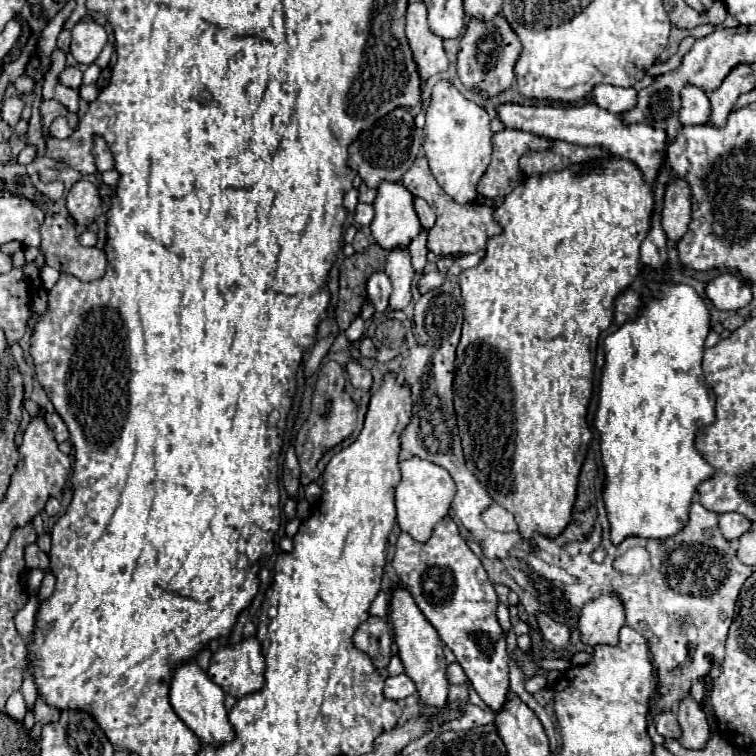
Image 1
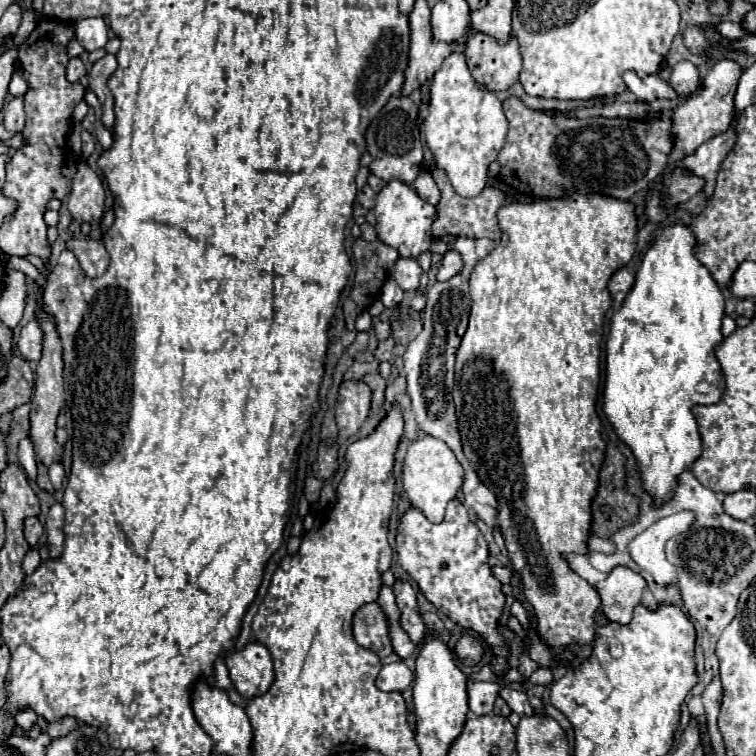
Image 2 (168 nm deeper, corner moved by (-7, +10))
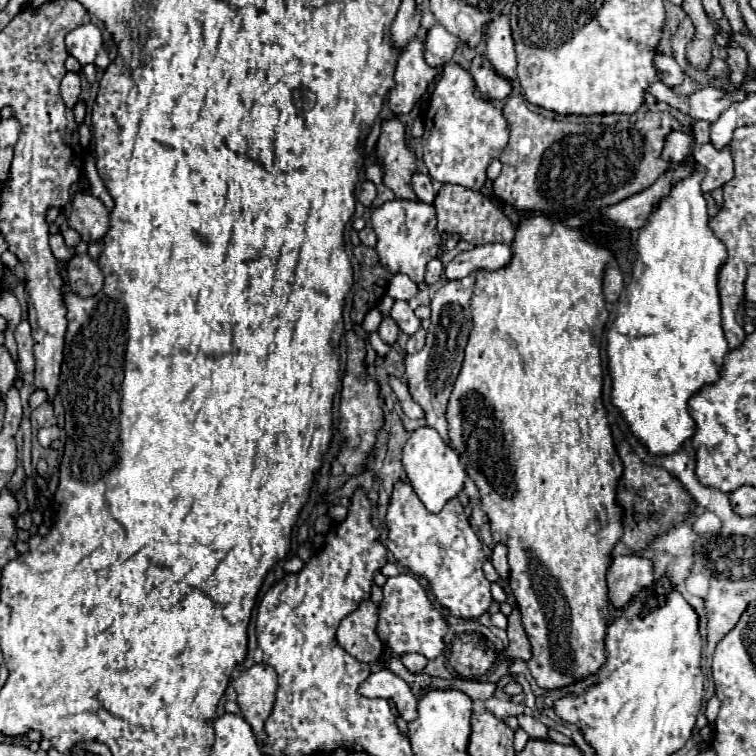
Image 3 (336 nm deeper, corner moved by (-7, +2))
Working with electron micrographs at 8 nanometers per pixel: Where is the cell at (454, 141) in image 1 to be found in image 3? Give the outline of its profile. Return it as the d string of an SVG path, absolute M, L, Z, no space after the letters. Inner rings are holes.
M445 63L441 79L431 93L431 105L425 114L423 161L431 179L439 183L455 183L465 189L479 191L485 183L485 171L493 159L507 147L509 125L503 113L487 99L479 97L475 81L459 63Z

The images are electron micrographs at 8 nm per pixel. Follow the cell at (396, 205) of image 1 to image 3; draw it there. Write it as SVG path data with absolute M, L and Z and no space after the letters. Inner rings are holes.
M393 199L393 201L387 201L381 207L373 209L371 223L373 223L373 231L377 235L375 249L379 253L381 265L385 269L389 269L391 273L405 273L415 283L421 283L427 261L437 257L439 245L441 245L441 233L437 231L435 207L427 205L423 201Z

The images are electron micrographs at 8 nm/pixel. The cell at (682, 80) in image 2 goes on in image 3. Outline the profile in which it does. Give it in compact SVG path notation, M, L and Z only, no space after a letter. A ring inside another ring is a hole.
M655 55L655 67L657 71L661 71L661 81L667 87L677 87L683 83L685 73L683 69L677 65L677 61L673 57L665 57L665 55Z

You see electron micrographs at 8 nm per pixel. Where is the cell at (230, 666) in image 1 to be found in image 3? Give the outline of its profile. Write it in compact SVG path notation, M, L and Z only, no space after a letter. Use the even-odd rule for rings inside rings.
M257 663L245 669L237 679L231 681L237 691L237 703L241 707L241 715L253 727L257 741L265 739L263 725L269 717L275 693L277 693L277 673L271 665Z

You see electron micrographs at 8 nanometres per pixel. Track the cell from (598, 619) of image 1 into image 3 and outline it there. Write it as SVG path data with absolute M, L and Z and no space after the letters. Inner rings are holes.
M635 555L615 557L607 573L609 603L615 609L623 609L635 597L635 593L639 593L639 589L649 587L653 581L653 565L649 559Z

